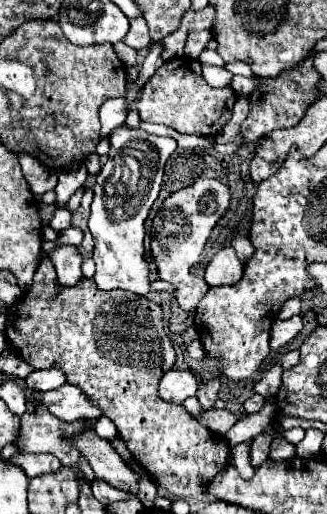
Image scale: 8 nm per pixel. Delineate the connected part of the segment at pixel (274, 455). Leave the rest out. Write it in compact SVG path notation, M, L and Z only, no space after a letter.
M284 437L274 439L270 443L270 459L272 461L286 461L286 459L292 459L292 457L296 457L294 445L290 445Z

